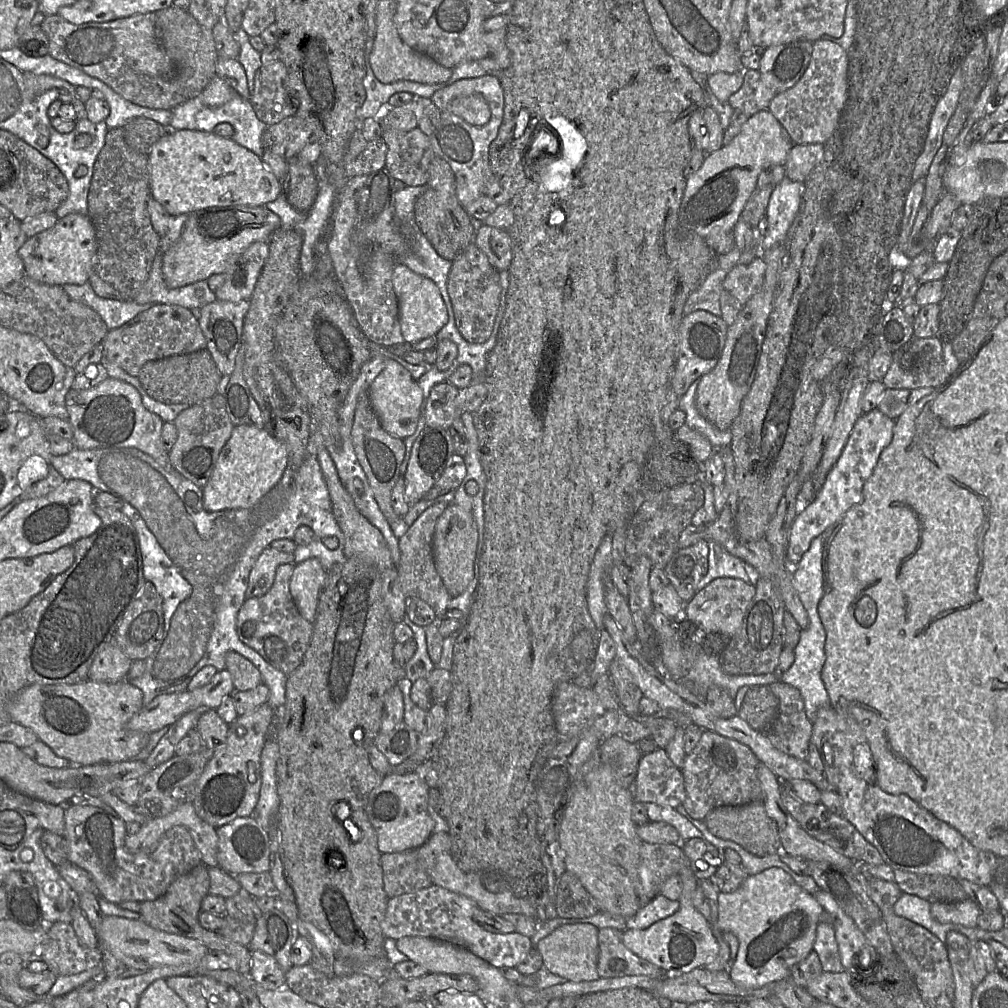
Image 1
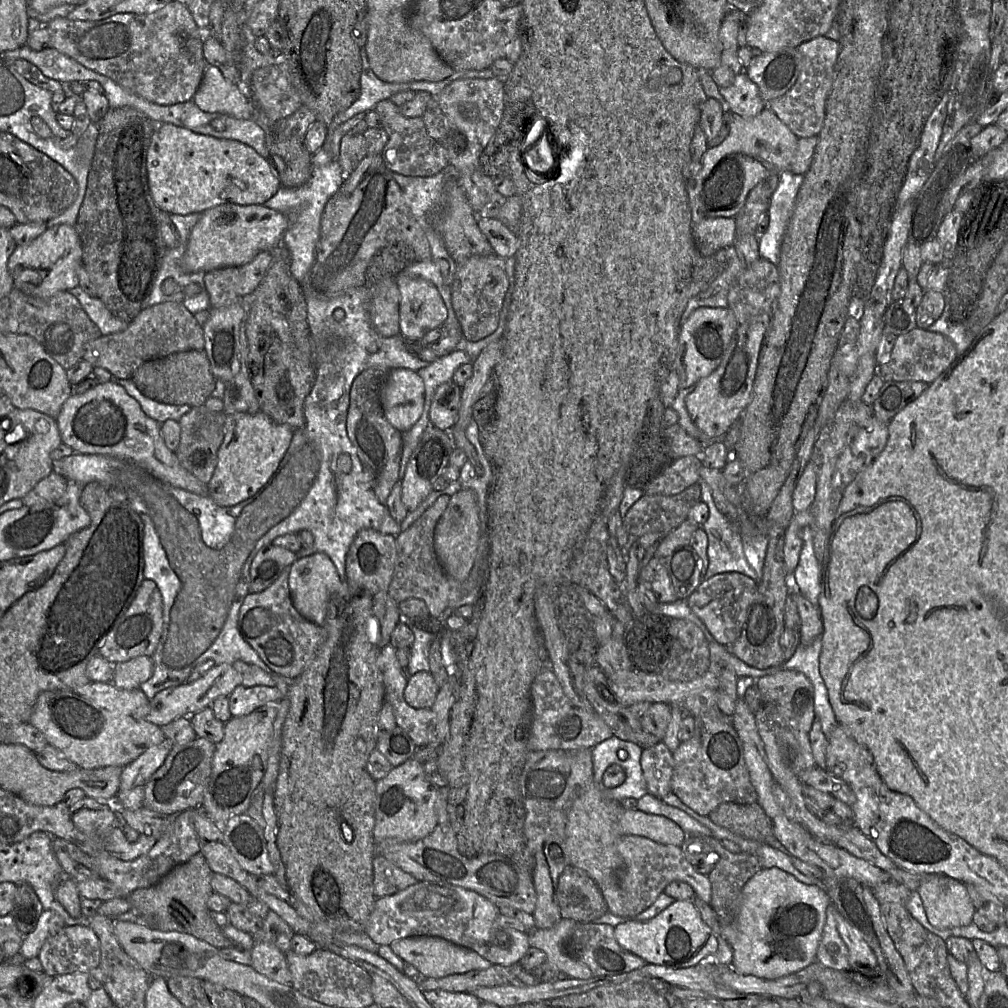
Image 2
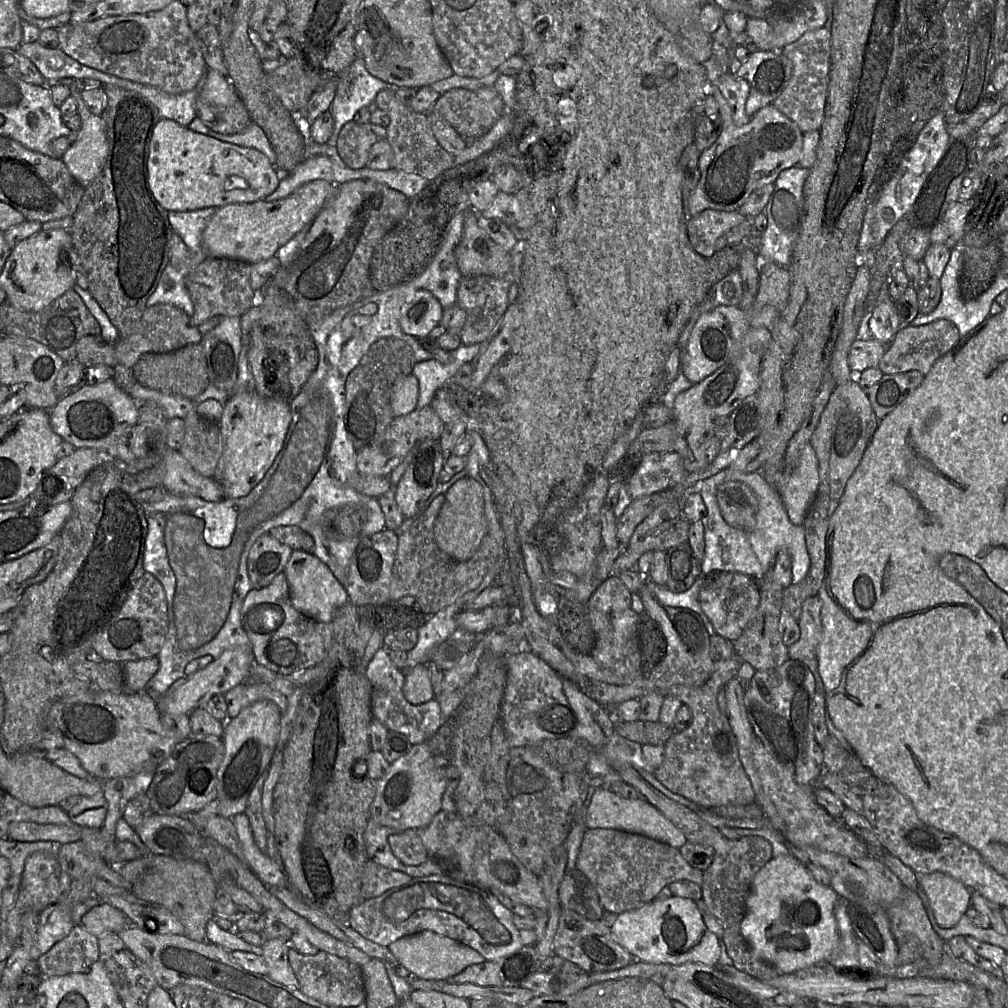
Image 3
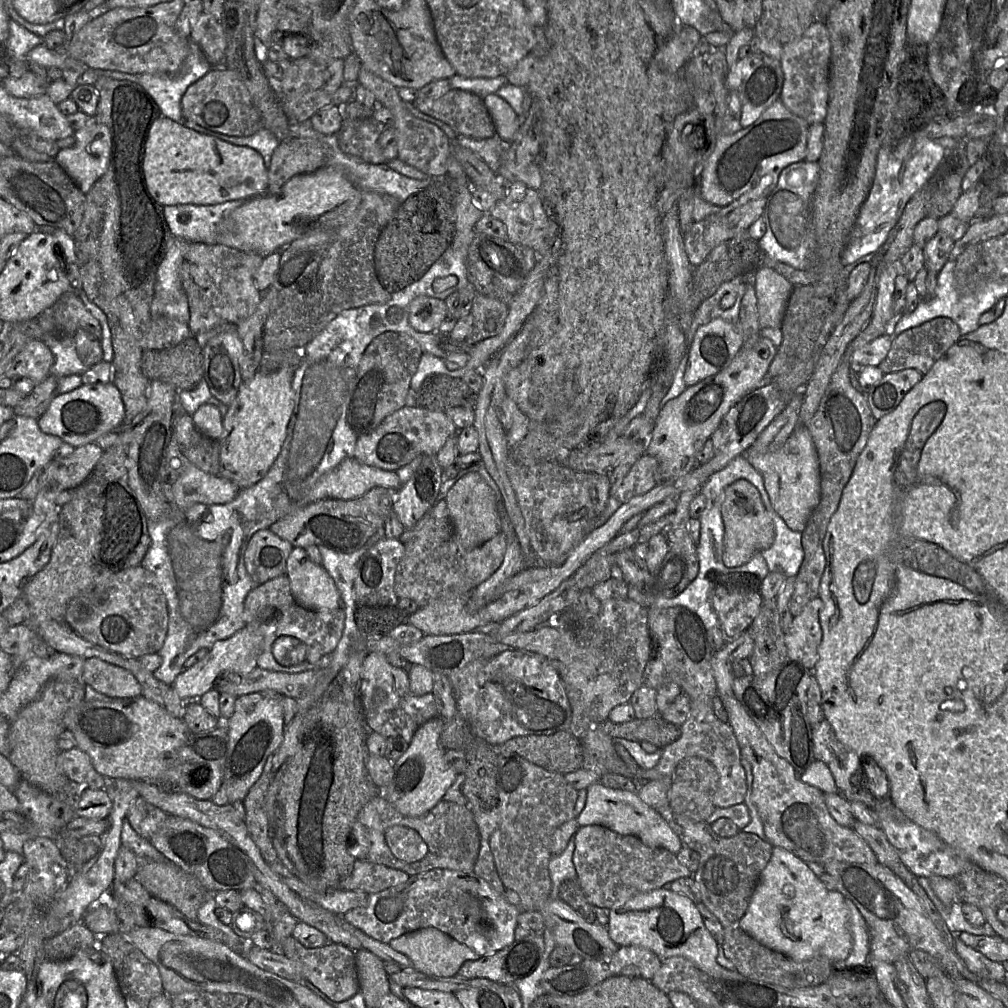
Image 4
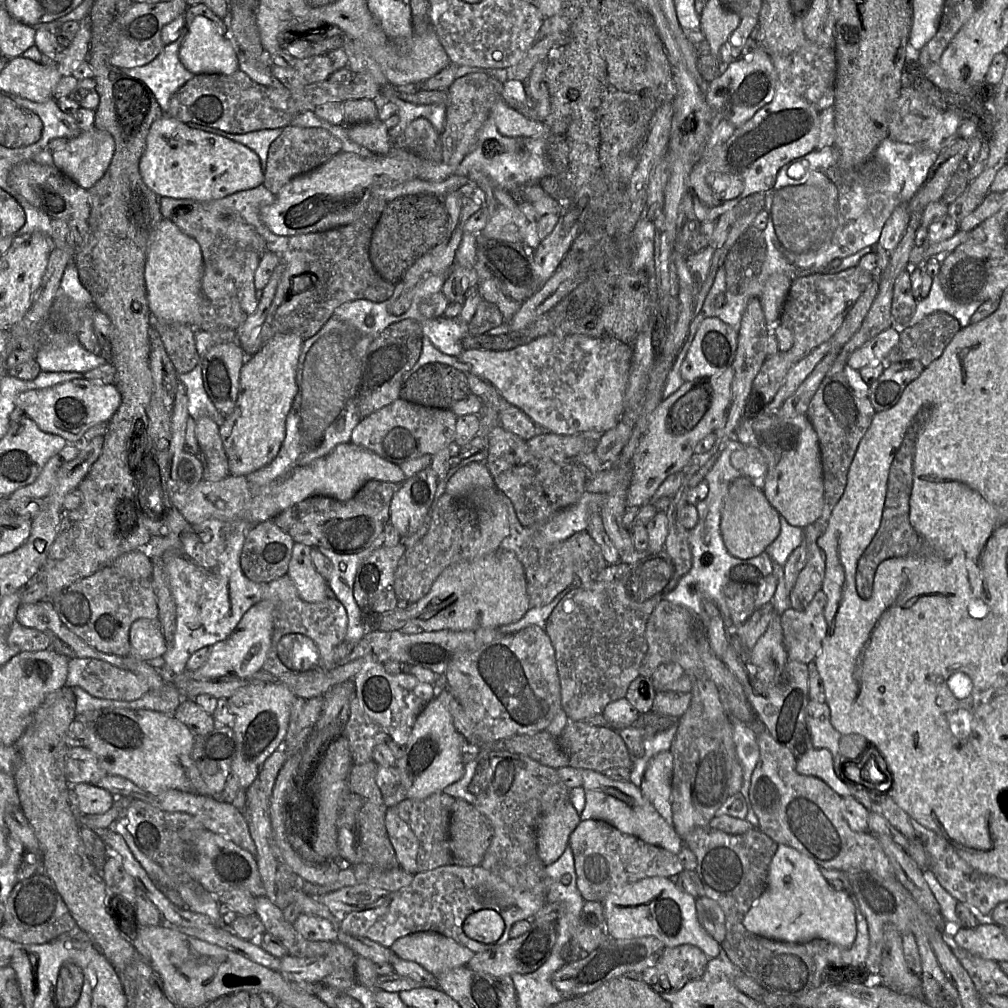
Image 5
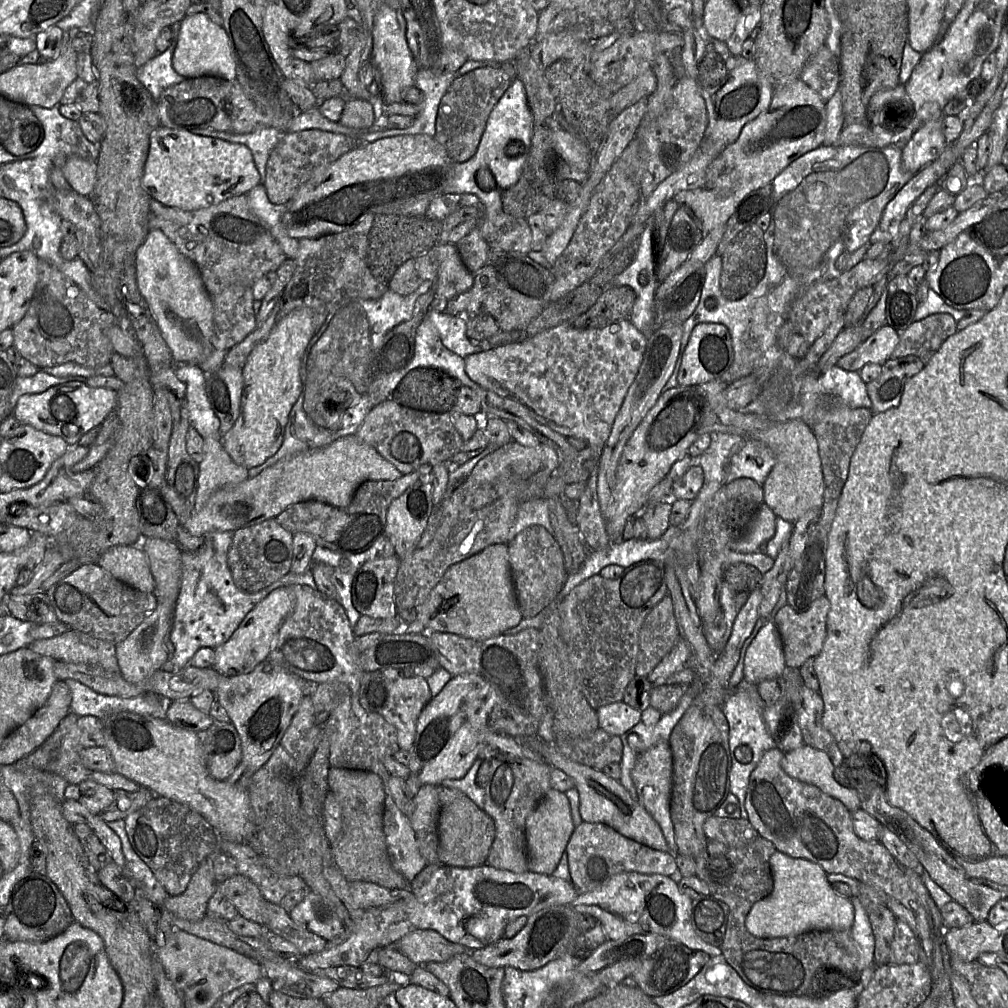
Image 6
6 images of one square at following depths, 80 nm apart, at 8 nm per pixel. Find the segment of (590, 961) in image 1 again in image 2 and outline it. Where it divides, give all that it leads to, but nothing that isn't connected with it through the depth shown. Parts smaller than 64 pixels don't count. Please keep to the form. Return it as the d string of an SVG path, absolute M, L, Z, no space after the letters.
M562 918L551 928L527 931L528 942L530 947L542 950L546 954L546 962L568 978L589 979L593 977L590 968L565 950L565 943L577 924L573 919Z

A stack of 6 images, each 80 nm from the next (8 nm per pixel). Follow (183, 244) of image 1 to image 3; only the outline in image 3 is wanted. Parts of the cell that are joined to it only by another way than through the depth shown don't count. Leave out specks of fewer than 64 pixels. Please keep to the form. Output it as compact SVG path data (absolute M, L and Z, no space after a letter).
M318 179L307 182L289 196L252 203L233 203L217 209L203 232L203 246L208 256L229 258L250 264L273 255L306 225L310 224L330 199L336 185Z

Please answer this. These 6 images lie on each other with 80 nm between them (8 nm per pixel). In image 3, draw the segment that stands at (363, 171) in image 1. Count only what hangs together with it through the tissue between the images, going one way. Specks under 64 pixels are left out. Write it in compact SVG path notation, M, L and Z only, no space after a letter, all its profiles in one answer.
M351 120L342 127L336 147L344 163L358 169L366 166L371 147L384 138L387 138L386 127Z

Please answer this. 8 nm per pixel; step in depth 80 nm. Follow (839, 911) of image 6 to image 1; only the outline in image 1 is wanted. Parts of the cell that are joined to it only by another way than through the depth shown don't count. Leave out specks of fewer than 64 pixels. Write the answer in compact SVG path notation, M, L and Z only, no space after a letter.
M781 868L749 876L731 893L720 893L716 927L733 933L739 943L730 977L740 987L760 988L791 975L791 967L812 950L822 906Z

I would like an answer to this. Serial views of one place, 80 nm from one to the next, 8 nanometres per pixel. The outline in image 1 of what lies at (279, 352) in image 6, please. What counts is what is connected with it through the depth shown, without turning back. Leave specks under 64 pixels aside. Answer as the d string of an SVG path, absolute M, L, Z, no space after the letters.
M238 425L222 448L214 471L203 487L206 511L248 508L256 504L282 479L288 465L287 448L265 427Z

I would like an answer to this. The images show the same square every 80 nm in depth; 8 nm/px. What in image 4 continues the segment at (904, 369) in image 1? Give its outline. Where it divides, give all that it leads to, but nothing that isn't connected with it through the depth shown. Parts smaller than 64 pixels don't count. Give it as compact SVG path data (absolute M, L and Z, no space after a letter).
M937 317L917 327L893 336L891 348L885 359L878 365L883 374L904 369L916 369L925 375L945 352L961 336L958 325L947 317Z

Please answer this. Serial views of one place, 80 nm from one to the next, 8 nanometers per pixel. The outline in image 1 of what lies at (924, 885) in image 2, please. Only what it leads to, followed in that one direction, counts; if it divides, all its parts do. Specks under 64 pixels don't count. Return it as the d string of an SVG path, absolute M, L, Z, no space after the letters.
M969 897L958 902L932 902L931 916L940 923L954 923L965 927L977 926L981 913L978 905Z

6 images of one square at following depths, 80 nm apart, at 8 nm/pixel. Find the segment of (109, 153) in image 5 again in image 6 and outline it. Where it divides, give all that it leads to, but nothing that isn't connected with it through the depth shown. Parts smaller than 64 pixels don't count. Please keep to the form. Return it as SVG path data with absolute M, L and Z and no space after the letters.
M78 156L68 157L61 171L70 187L83 196L89 196L97 180L97 161Z

